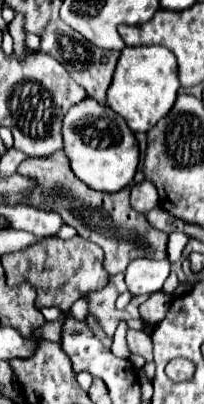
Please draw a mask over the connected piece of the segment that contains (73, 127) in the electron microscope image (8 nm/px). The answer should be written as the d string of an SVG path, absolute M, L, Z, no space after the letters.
M87 97L65 113L61 135L71 171L87 187L103 193L115 193L133 181L139 165L139 145L133 131L113 109Z

